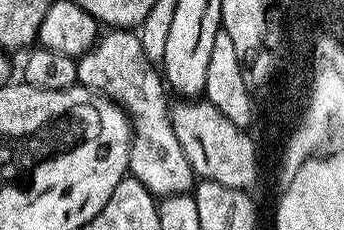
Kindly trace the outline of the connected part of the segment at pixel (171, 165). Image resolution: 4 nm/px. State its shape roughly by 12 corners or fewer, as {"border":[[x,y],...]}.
{"border":[[111,28],[77,58],[78,84],[130,119],[129,176],[155,198],[196,174],[167,86],[137,32]]}

